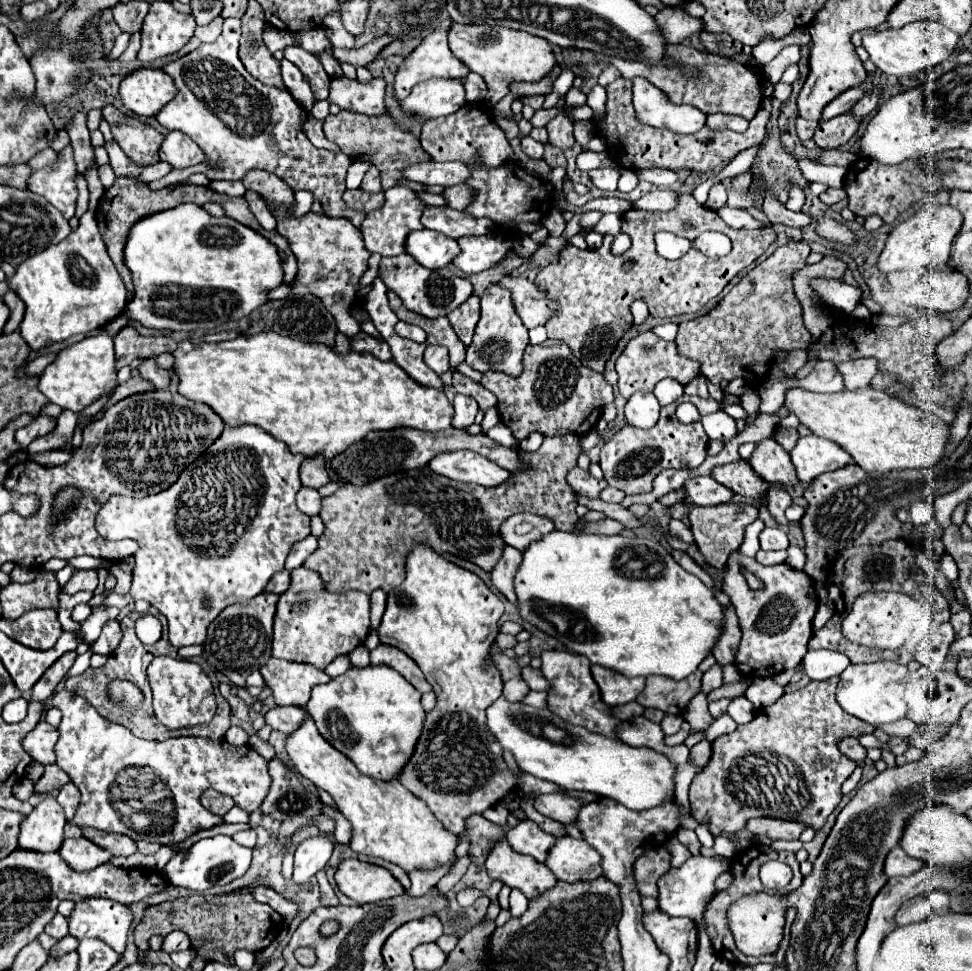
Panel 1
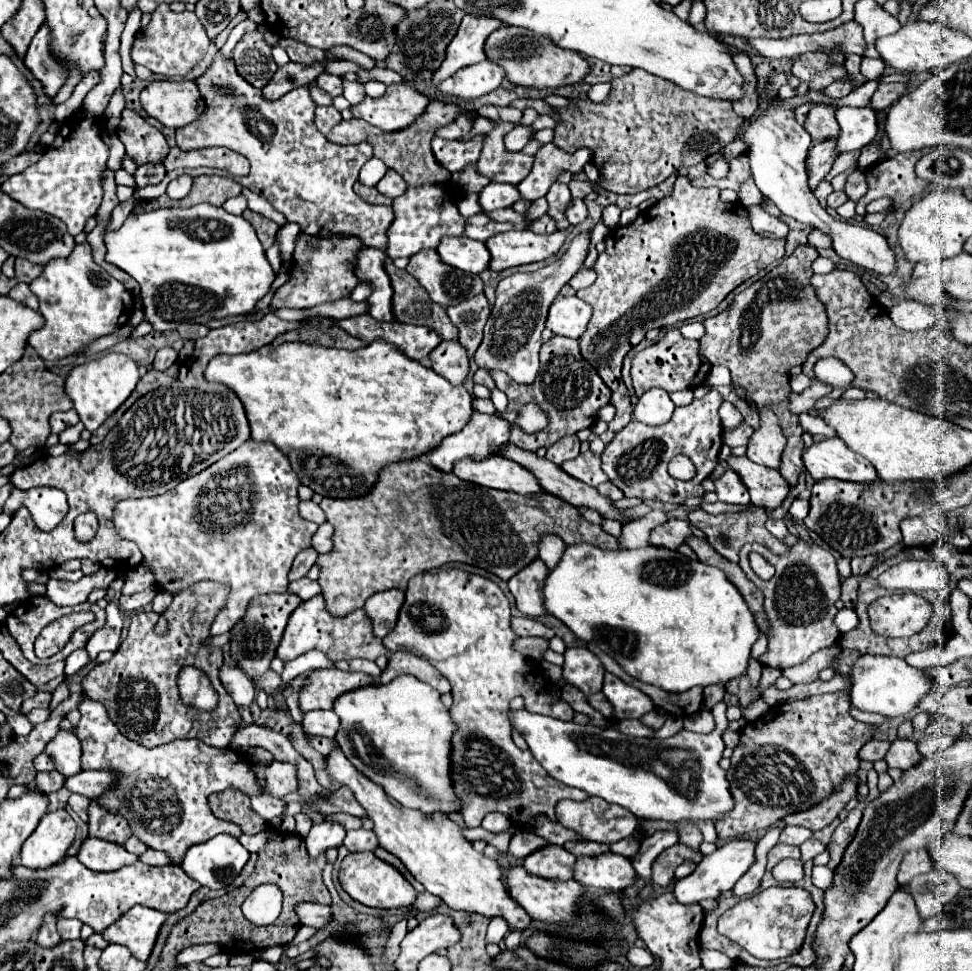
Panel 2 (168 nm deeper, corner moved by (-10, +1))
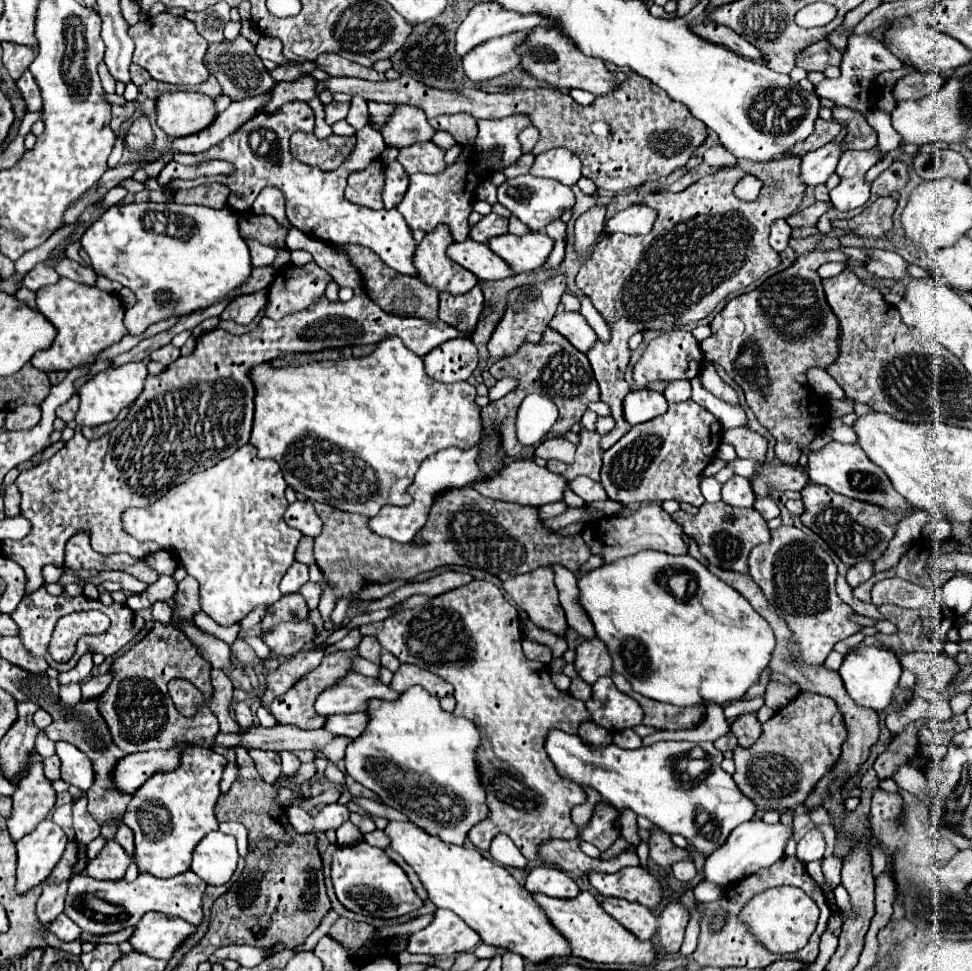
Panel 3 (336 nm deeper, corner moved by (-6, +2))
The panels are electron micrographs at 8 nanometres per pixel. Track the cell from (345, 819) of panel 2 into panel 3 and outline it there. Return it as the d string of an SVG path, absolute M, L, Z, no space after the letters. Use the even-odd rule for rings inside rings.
M350 814L350 822L352 822L354 826L358 826L358 830L360 830L362 834L366 834L366 832L372 832L372 830L374 830L374 822L370 820L370 816Z

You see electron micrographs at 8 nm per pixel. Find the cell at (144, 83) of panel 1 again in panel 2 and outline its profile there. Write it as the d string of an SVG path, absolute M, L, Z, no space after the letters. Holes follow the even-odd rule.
M154 81L140 95L142 107L164 127L178 129L190 125L204 111L204 103L194 81Z

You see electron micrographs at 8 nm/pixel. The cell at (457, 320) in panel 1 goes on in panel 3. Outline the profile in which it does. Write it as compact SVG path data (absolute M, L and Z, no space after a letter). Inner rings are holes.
M478 286L460 296L440 292L440 320L460 330L466 338L472 336L482 310L484 310L484 296Z

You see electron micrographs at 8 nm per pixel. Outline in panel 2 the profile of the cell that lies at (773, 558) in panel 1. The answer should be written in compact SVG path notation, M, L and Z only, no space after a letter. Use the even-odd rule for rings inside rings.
M700 507L698 509L692 509L690 511L690 523L694 527L698 527L708 543L722 555L726 557L728 561L732 563L738 563L738 551L742 549L744 543L754 543L754 541L760 541L762 545L766 545L773 553L777 555L785 555L789 551L789 547L780 541L774 539L774 535L770 535L770 531L766 531L764 523L766 523L766 511L762 507L748 507L746 511L738 511L738 513L720 513L720 515L710 515L706 511L702 511Z

